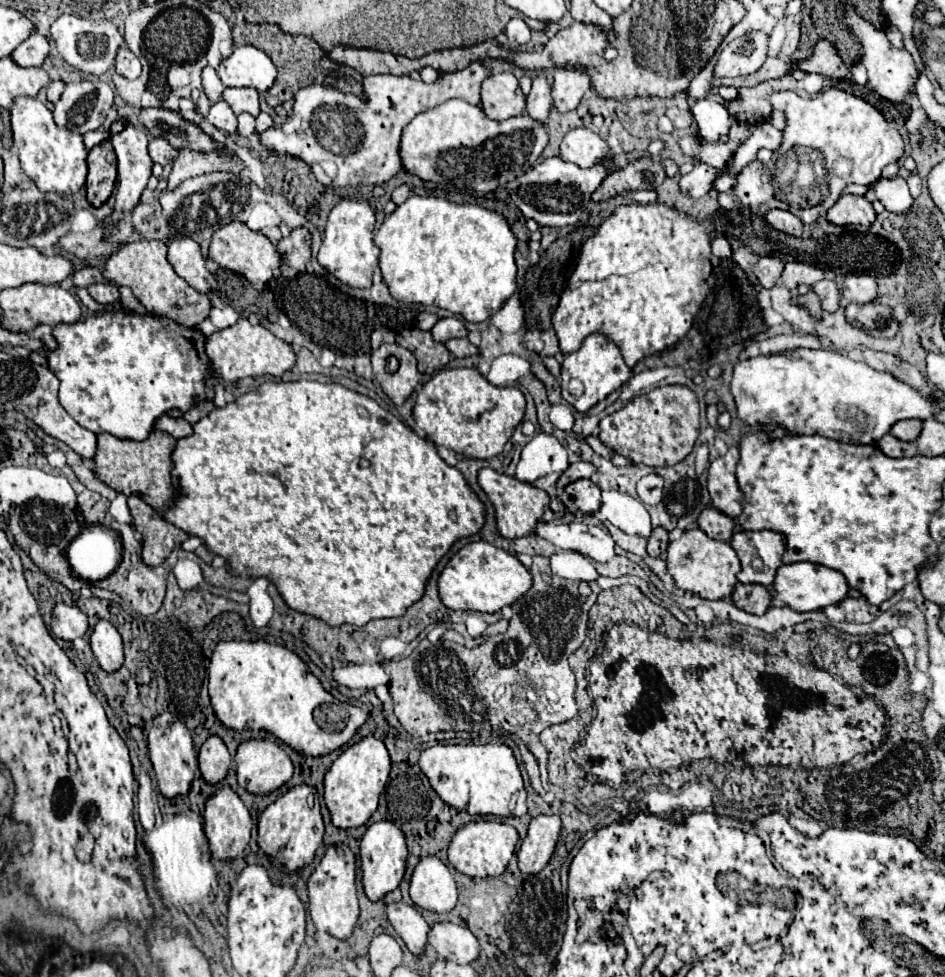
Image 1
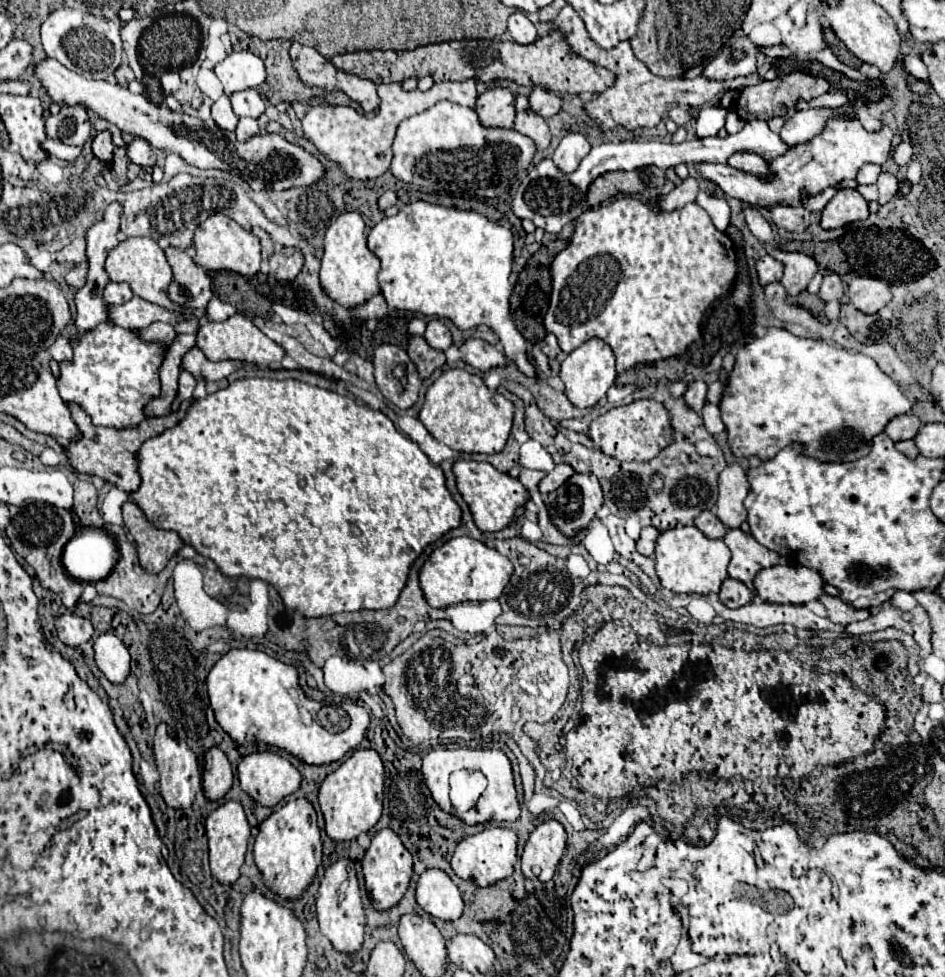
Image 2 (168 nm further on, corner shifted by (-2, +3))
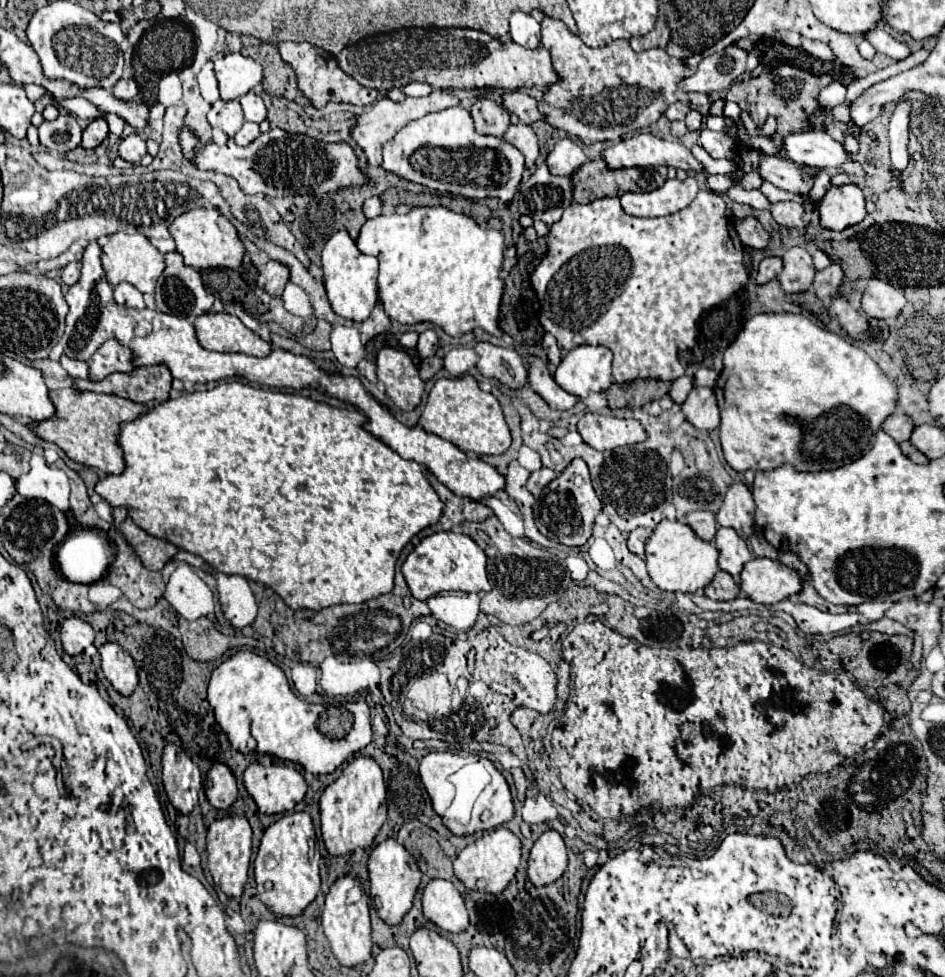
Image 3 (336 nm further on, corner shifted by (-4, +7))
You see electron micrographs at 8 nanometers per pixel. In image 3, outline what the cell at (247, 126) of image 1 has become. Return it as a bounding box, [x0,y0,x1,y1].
[234,123,260,145]

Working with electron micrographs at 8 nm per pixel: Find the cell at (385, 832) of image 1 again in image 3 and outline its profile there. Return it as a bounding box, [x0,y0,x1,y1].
[368,839,422,925]

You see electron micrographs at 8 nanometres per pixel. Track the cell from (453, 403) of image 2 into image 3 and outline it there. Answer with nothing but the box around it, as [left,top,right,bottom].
[418,373,512,455]

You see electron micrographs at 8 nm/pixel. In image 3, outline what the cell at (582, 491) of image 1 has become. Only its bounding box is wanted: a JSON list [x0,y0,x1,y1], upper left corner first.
[534,459,602,547]

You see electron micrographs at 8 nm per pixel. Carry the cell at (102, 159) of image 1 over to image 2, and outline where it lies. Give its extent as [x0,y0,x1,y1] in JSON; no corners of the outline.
[92,131,114,163]

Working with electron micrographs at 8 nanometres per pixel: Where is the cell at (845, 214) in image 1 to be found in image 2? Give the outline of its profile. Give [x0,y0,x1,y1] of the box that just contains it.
[820,189,868,229]

